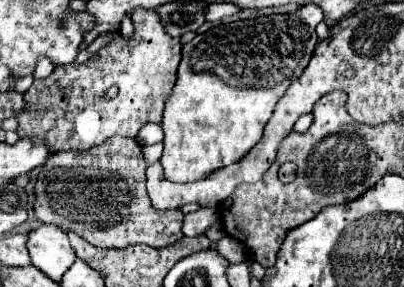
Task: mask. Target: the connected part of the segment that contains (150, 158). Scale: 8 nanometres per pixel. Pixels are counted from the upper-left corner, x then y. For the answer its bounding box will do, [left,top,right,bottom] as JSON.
[143,142,163,164]

